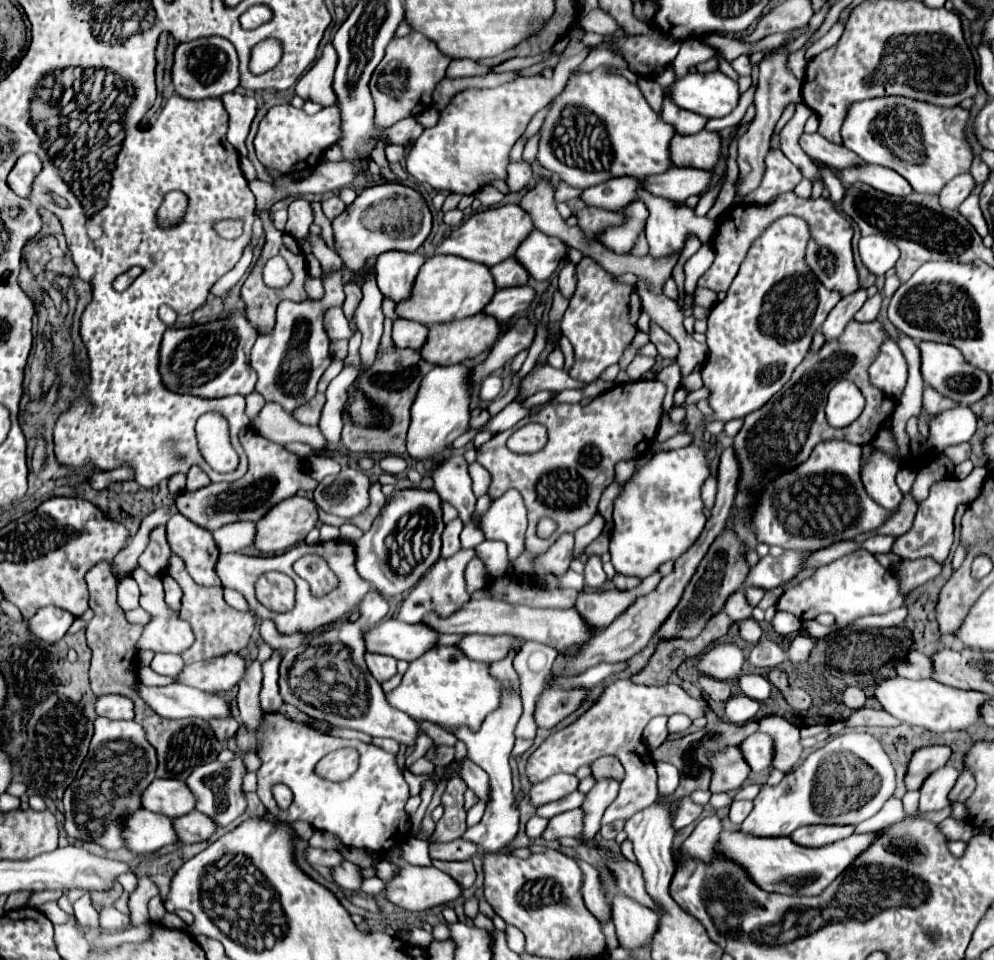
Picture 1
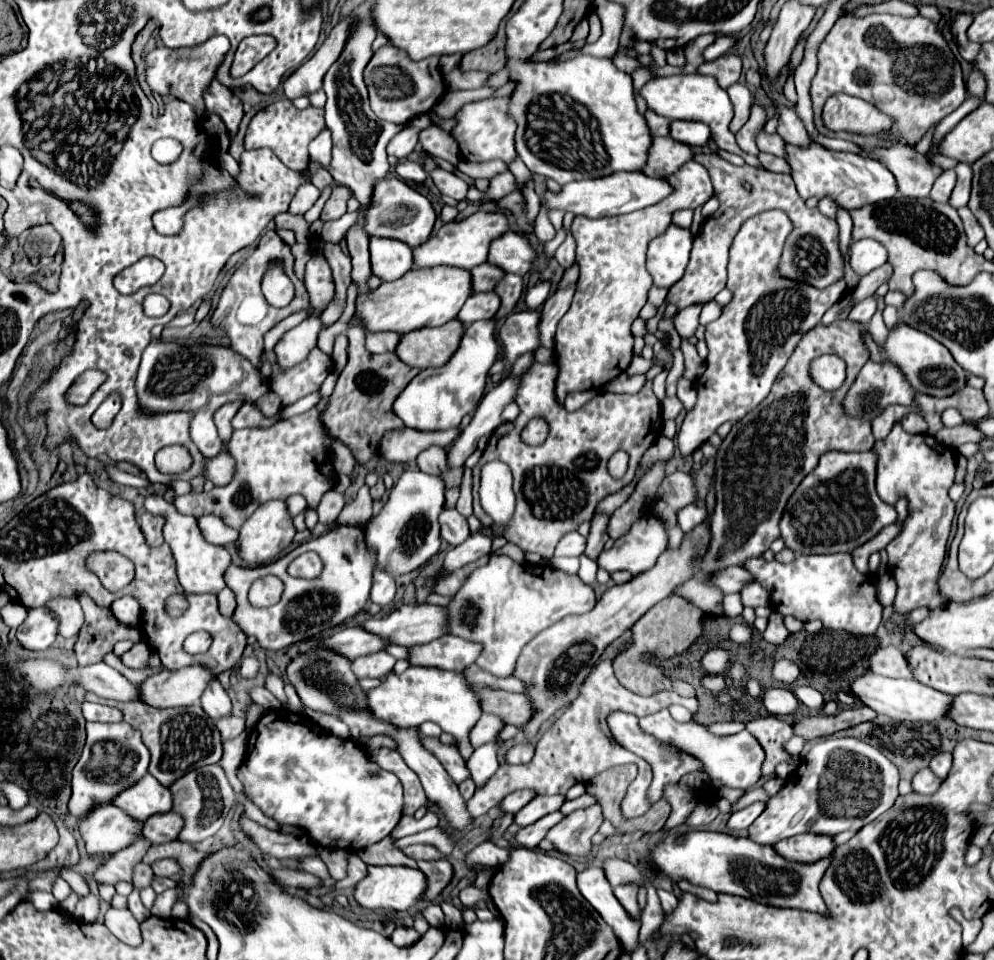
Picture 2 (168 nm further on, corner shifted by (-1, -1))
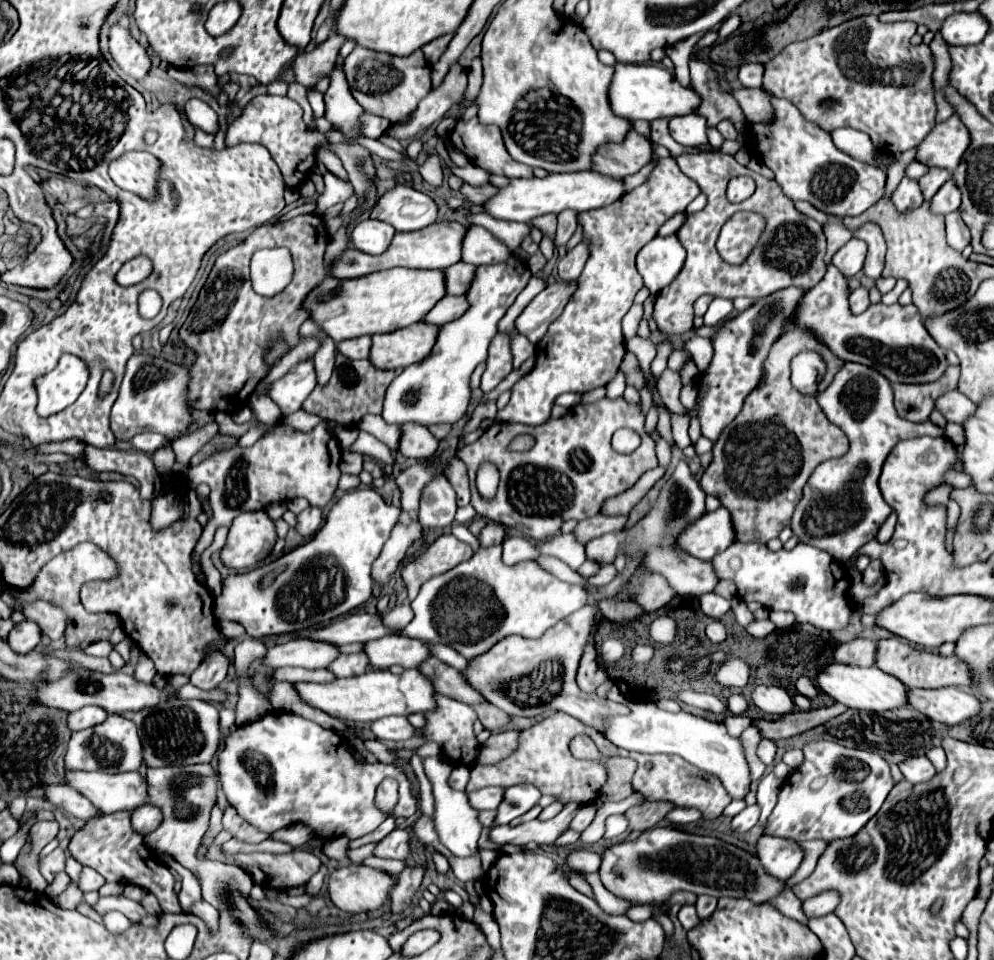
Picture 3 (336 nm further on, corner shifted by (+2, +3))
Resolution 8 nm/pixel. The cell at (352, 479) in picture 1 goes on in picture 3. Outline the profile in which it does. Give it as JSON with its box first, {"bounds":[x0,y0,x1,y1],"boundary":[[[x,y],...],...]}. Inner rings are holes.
{"bounds":[298,507,322,537],"boundary":[[[308,507],[298,515],[298,533],[304,537],[312,537],[322,525],[322,507]]]}

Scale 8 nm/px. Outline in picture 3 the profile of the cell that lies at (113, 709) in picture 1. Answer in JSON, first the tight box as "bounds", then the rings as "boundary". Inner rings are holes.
{"bounds":[68,705,108,731],"boundary":[[[88,705],[84,709],[78,709],[76,713],[70,713],[68,715],[68,725],[70,725],[72,731],[80,731],[80,729],[102,723],[106,717],[108,717],[108,713],[104,713],[104,709],[100,709],[96,705]]]}

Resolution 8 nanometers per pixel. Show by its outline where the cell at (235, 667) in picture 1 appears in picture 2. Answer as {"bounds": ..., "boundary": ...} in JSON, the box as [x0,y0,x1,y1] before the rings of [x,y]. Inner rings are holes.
{"bounds":[135,667,215,709],"boundary":[[[187,667],[179,671],[159,671],[135,687],[139,699],[155,709],[185,707],[199,703],[199,697],[211,677],[215,675],[207,673],[207,669]]]}

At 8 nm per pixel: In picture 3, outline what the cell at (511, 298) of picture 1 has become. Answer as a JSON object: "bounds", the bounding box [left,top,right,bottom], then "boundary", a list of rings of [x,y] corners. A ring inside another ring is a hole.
{"bounds":[424,295,468,325],"boundary":[[[446,295],[444,299],[440,299],[436,303],[436,307],[426,315],[424,321],[434,323],[434,325],[446,325],[448,321],[462,317],[466,313],[466,309],[468,309],[468,299],[464,295],[462,297]]]}

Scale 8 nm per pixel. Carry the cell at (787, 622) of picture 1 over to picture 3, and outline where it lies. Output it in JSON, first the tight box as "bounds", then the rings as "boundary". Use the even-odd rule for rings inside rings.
{"bounds":[746,619,776,639],"boundary":[[[762,619],[762,621],[754,621],[752,625],[748,625],[746,631],[748,631],[750,635],[762,639],[762,637],[768,637],[770,633],[774,633],[774,631],[776,631],[776,625],[774,625],[770,619]]]}

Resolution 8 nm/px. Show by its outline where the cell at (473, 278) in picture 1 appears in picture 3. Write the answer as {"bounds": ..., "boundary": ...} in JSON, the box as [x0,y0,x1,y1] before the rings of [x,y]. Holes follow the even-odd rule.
{"bounds":[304,269,444,341],"boundary":[[[386,269],[376,271],[372,275],[364,275],[358,279],[336,279],[326,277],[322,285],[318,285],[304,303],[314,319],[326,335],[334,341],[354,339],[362,335],[376,333],[392,333],[396,329],[418,323],[426,317],[428,309],[444,297],[444,271],[430,269]]]}

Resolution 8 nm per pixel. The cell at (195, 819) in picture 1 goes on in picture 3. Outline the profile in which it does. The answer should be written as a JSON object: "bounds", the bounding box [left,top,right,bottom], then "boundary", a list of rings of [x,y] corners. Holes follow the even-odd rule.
{"bounds":[132,805,160,835],"boundary":[[[142,805],[132,811],[132,827],[138,833],[146,835],[156,829],[156,825],[160,825],[160,809],[156,809],[154,805]]]}

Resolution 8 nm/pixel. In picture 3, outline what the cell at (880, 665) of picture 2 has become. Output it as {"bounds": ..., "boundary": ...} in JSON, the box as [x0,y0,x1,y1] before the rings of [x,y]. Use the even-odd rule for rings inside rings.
{"bounds":[834,639,876,667],"boundary":[[[856,639],[850,643],[840,643],[834,651],[838,663],[874,667],[876,665],[876,643],[870,639]]]}

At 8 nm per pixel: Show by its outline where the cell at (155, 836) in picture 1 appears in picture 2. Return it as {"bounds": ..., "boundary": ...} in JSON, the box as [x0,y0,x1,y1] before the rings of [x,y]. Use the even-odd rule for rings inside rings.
{"bounds":[79,805,141,853],"boundary":[[[95,805],[81,821],[79,833],[89,853],[117,853],[127,845],[135,843],[141,835],[141,823],[127,817],[115,805]]]}

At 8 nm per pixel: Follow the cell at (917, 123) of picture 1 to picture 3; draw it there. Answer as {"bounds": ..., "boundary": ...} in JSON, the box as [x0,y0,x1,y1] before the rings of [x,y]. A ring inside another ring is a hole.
{"bounds":[892,177,924,211],"boundary":[[[904,177],[898,187],[894,189],[892,193],[892,203],[896,205],[898,211],[906,211],[906,209],[916,209],[922,205],[924,197],[920,193],[920,185],[916,179],[910,179],[910,177]]]}

